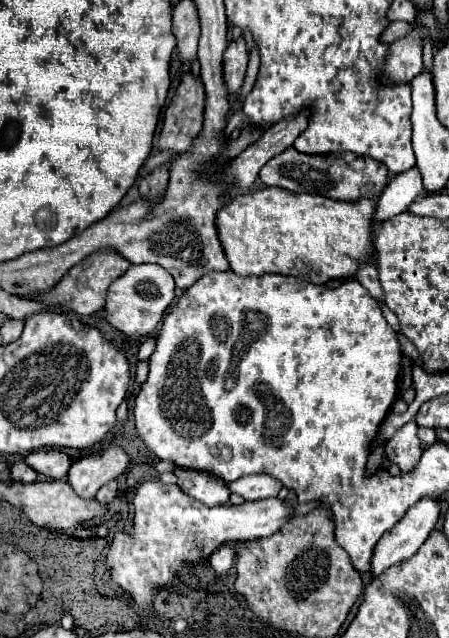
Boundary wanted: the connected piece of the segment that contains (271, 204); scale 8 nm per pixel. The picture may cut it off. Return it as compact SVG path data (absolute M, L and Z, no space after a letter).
M259 188L249 194L235 194L217 212L217 232L231 270L237 276L263 276L263 274L285 274L295 276L303 282L325 284L333 278L353 278L365 256L371 252L371 214L375 200L361 202L337 202L315 194L297 194L285 188Z

